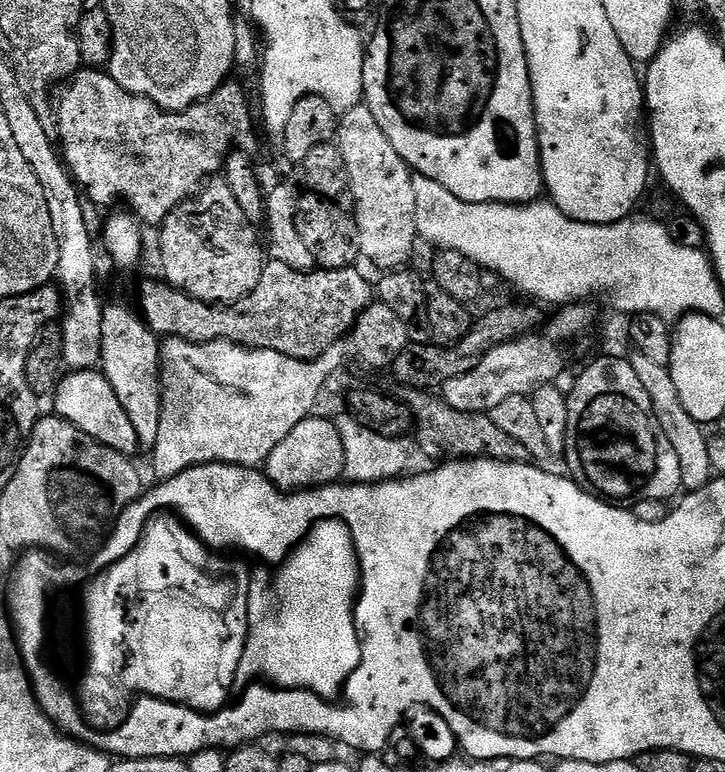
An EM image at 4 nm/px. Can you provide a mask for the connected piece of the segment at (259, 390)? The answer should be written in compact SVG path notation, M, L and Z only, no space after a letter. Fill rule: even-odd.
M175 338L165 339L158 357L161 418L157 441L150 449L155 479L163 482L188 468L199 468L201 464L263 465L274 446L278 446L298 422L313 415L312 407L324 383L339 370L344 360L341 346L338 342L330 345L314 360L294 360L274 351L244 348L226 340L191 344Z

